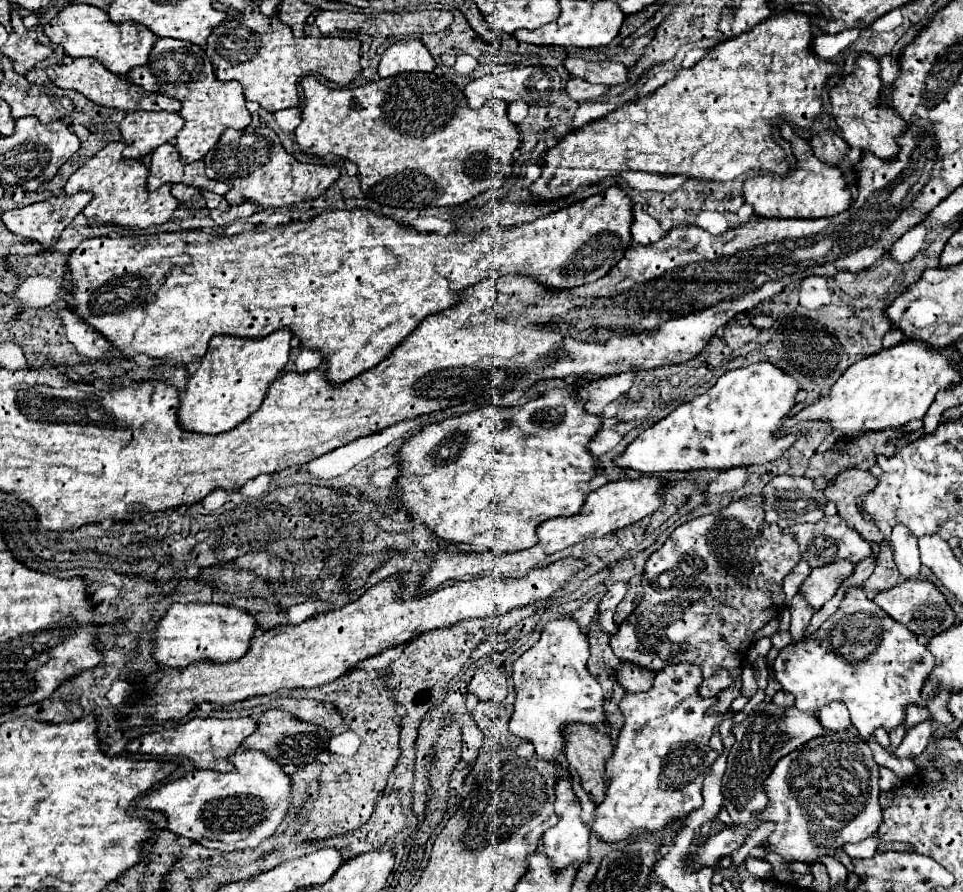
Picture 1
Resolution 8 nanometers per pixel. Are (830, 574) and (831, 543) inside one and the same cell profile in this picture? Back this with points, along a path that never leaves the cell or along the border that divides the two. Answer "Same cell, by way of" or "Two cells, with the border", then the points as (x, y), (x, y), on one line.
Two cells, with the border (812, 570), (816, 569), (817, 567), (824, 567), (825, 565), (831, 563), (838, 563), (842, 560), (850, 561), (854, 566)

